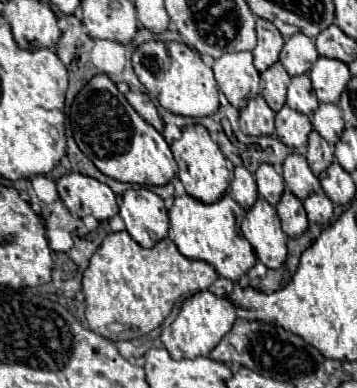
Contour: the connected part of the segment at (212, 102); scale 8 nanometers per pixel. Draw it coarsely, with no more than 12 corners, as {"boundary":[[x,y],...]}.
{"boundary":[[146,42],[132,66],[172,114],[212,116],[214,72],[200,54]]}

